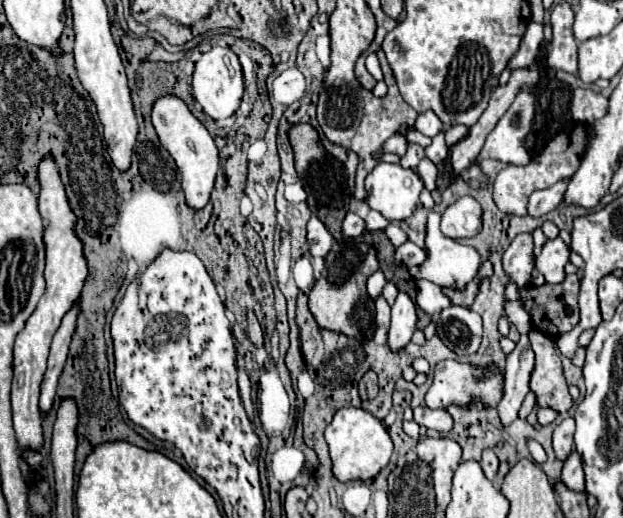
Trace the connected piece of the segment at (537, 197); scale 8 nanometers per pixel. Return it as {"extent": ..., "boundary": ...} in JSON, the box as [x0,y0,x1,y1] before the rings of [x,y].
{"extent":[529,177,571,217],"boundary":[[[571,177],[565,181],[557,181],[557,185],[553,185],[549,189],[533,191],[529,197],[529,215],[541,217],[543,213],[549,213],[551,209],[555,209],[559,205],[559,201],[563,199],[569,181],[571,181]]]}

